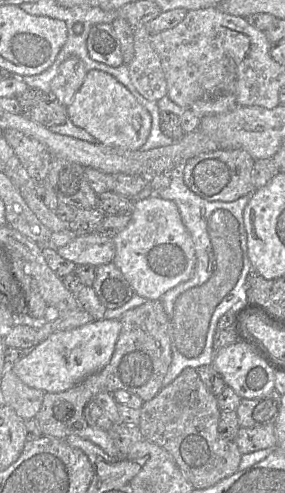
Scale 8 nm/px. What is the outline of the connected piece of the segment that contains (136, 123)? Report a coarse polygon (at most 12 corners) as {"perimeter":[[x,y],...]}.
{"perimeter":[[87,72],[66,109],[108,146],[139,150],[148,110],[123,84]]}

